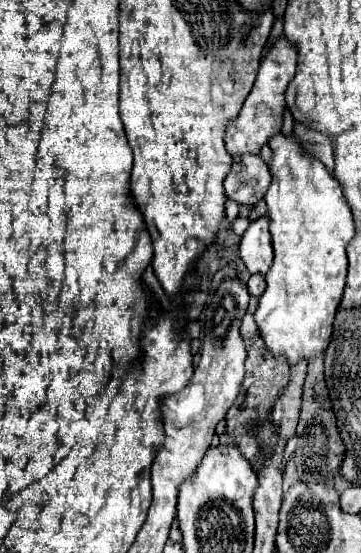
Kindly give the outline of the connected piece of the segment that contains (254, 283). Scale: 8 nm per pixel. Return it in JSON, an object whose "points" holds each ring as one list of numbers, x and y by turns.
{"points":[[251,275,249,281,247,281,247,287,249,287,249,293,251,293,253,297,263,295,263,287,267,287,267,285,265,285,265,275]]}

